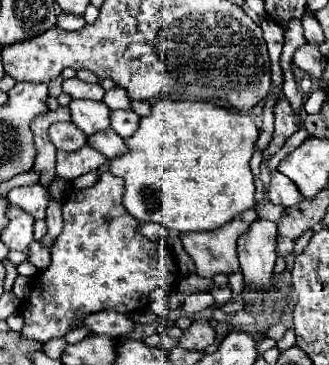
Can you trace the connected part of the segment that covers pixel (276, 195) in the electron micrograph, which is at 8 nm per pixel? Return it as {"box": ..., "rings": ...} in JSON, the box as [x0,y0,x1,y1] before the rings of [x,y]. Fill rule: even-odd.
{"box":[266,171,302,207],"rings":[[[270,171],[270,183],[266,193],[274,205],[282,205],[282,207],[290,207],[302,201],[302,195],[298,193],[296,185],[290,179],[286,179],[280,171]]]}

